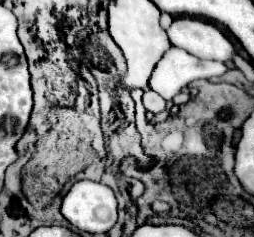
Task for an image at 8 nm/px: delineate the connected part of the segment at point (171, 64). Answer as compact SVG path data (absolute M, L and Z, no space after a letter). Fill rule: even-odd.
M169 48L163 58L157 62L149 86L165 100L171 100L179 94L189 82L199 78L221 76L227 70L223 62L201 60L181 48Z

